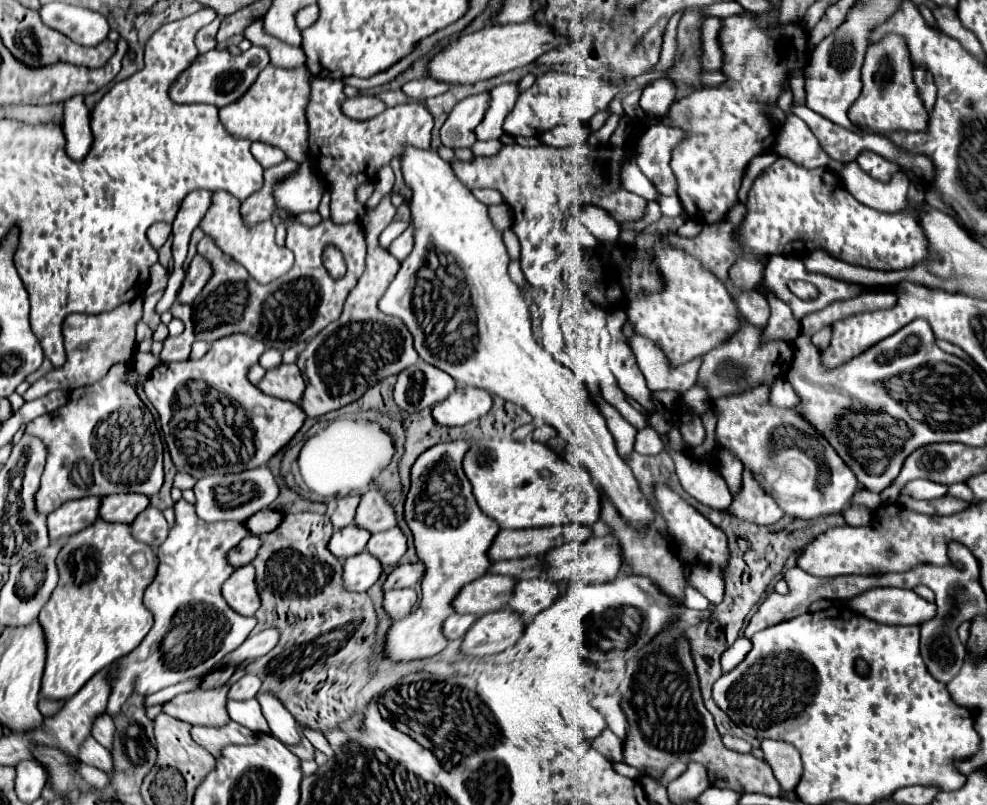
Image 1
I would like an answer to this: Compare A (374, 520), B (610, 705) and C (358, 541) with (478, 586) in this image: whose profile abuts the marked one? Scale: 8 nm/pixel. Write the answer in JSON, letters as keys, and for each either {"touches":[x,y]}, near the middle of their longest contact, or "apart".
{"A":"apart","B":"apart","C":"apart"}

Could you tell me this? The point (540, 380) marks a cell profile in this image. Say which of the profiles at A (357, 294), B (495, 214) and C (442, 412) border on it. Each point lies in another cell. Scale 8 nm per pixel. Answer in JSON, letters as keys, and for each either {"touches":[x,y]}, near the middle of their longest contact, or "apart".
{"A":{"touches":[396,316]},"B":{"touches":[491,221]},"C":{"touches":[476,387]}}

